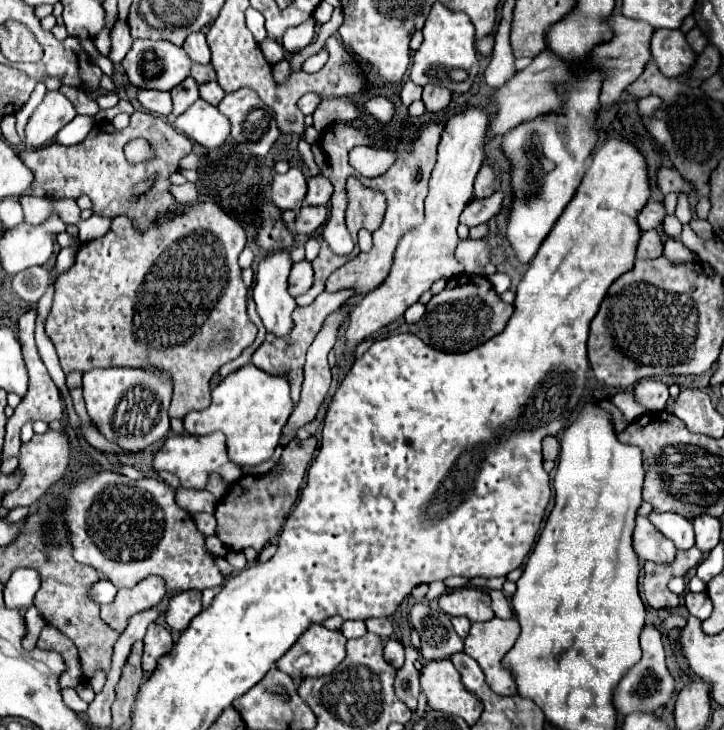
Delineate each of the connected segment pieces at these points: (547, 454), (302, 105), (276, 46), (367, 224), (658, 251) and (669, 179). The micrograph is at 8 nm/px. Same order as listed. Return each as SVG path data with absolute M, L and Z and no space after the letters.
M546 436L544 442L542 442L542 448L544 448L544 460L556 460L558 458L558 440L554 436Z
M304 94L300 100L298 100L298 108L302 110L302 114L314 114L314 110L318 108L320 104L320 96L316 94Z
M266 38L264 42L260 42L260 48L262 48L262 52L264 52L264 56L266 56L268 62L278 64L278 62L284 60L284 54L286 54L286 52L284 52L284 46L282 46L280 42Z
M348 178L348 210L346 210L346 226L358 242L360 228L378 228L384 220L386 198L382 192L366 188L358 178Z
M648 230L642 234L640 238L640 244L638 244L638 252L636 252L636 258L640 260L654 260L654 258L660 258L662 256L662 240L658 236L656 230Z
M662 168L658 172L658 186L660 186L662 194L670 194L670 192L680 194L680 192L684 192L688 196L688 194L694 192L692 184L688 184L688 180L684 180L680 176L680 172L676 172L674 168Z

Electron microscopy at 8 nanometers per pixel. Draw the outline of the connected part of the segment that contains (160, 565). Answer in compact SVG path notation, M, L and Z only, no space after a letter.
M98 472L84 482L62 492L64 522L72 544L74 560L96 568L118 588L132 588L148 576L160 576L166 580L168 590L206 590L220 588L226 576L216 566L216 556L206 548L206 536L196 528L194 518L174 502L176 490L156 478L130 480L114 472Z

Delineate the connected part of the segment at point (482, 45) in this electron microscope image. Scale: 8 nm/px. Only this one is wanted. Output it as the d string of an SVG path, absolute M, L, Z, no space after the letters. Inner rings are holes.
M490 32L488 36L476 40L476 50L482 54L482 56L492 56L492 44L494 44L494 32Z

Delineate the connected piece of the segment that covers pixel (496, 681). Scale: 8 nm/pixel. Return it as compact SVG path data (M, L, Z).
M492 618L490 622L476 622L476 624L472 624L470 634L464 640L464 652L468 656L472 656L480 664L480 668L486 674L486 682L492 686L494 692L498 692L502 696L516 696L514 676L508 672L508 668L502 666L502 658L514 646L518 636L520 636L520 624L518 624L516 618L508 618L508 620Z

